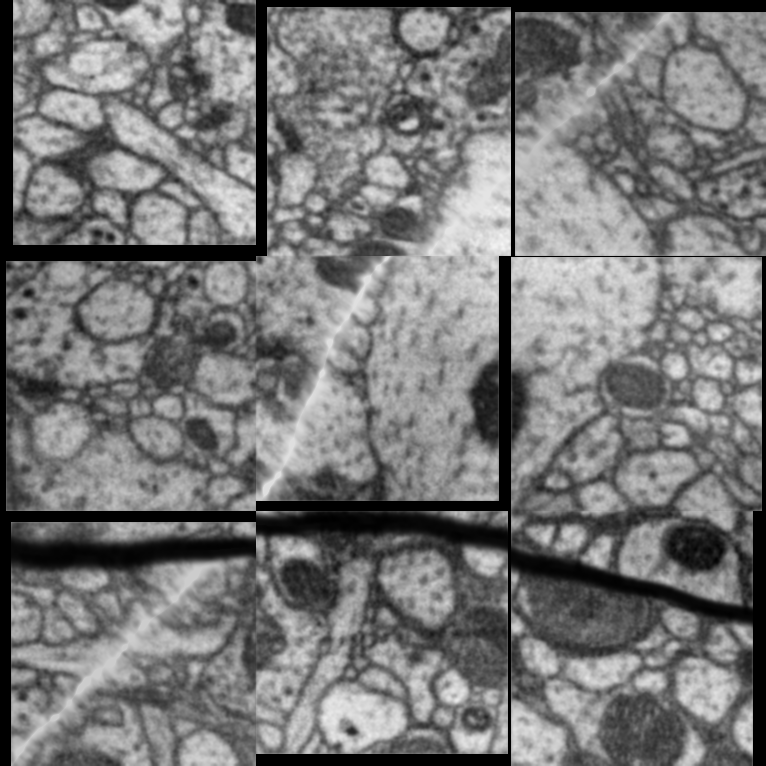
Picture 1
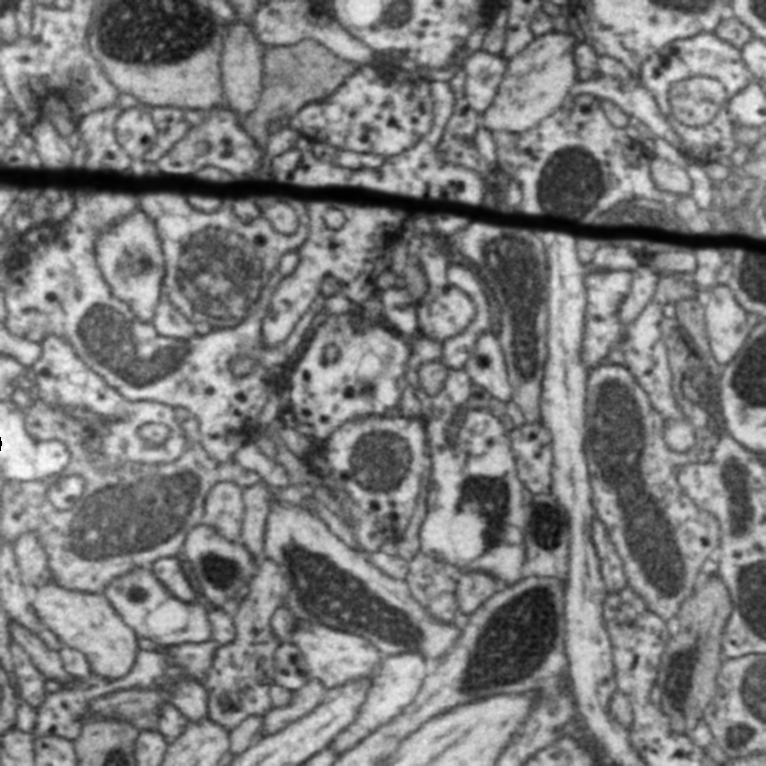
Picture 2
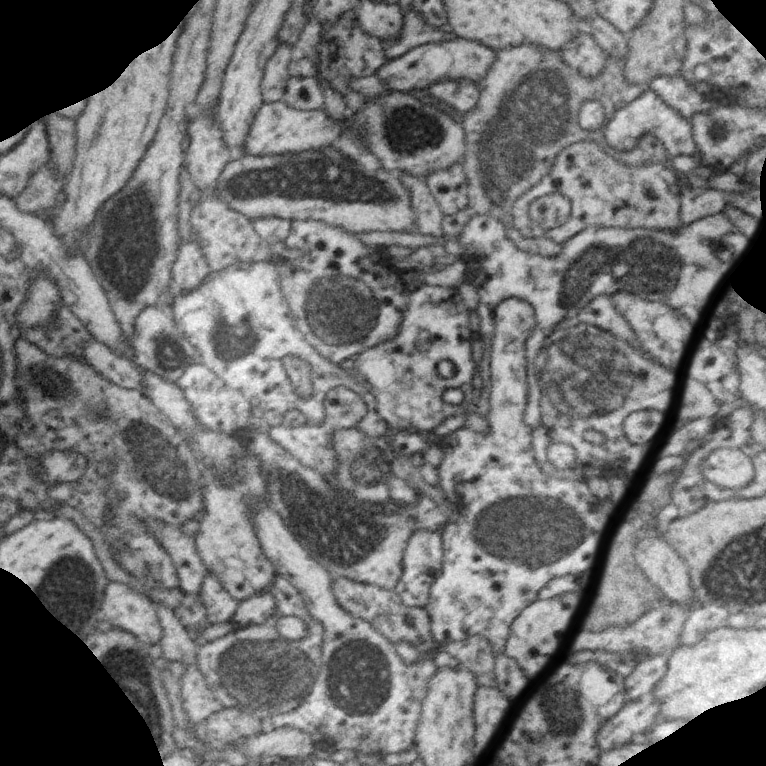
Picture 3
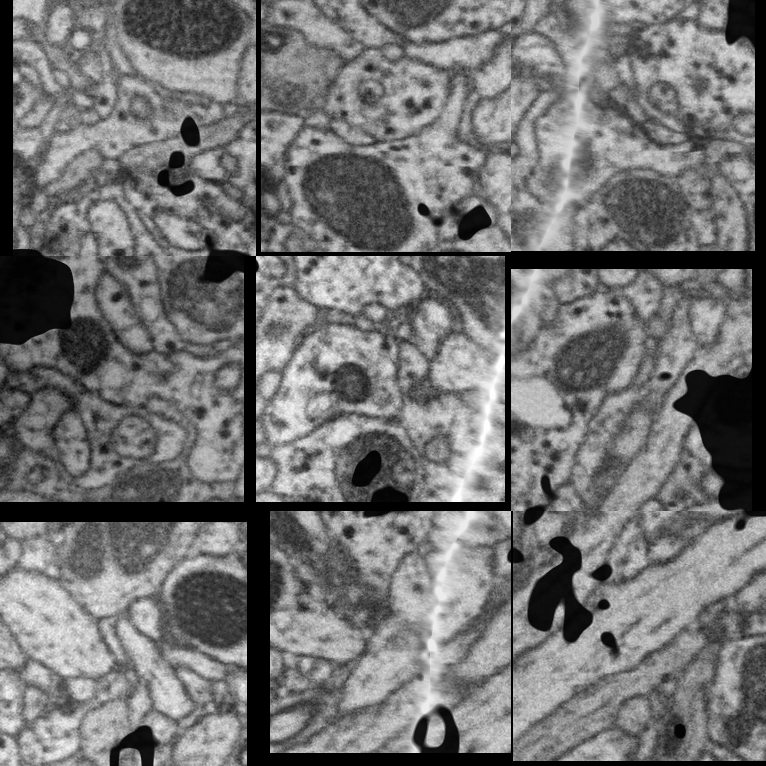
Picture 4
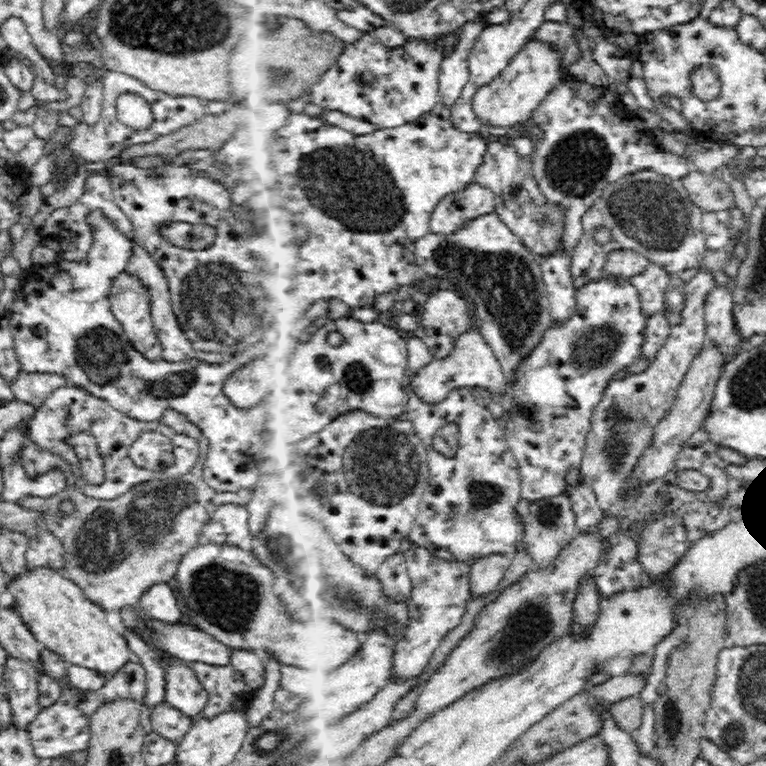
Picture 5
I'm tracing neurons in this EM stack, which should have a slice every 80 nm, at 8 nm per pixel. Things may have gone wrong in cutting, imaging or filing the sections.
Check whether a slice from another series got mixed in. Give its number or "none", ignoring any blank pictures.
1

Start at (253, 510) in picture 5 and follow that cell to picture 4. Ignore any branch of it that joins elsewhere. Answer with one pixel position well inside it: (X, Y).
(262, 472)

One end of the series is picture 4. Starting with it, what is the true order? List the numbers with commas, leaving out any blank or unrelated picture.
4, 5, 3, 2

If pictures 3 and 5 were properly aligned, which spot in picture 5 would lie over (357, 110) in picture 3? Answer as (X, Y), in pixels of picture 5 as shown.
(257, 639)

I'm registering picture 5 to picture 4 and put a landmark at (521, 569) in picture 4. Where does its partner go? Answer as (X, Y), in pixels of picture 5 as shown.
(516, 573)

